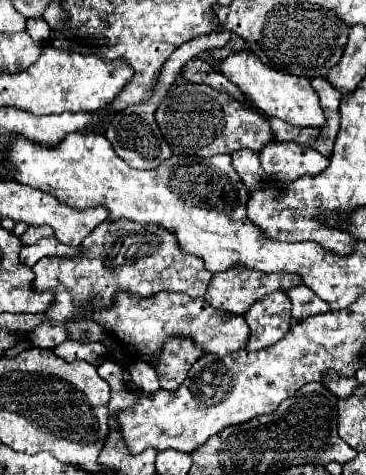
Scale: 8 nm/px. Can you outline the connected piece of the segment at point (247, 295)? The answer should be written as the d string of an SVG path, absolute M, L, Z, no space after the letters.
M223 271L209 281L205 299L213 309L243 315L255 299L283 289L283 275L261 275L261 271Z

